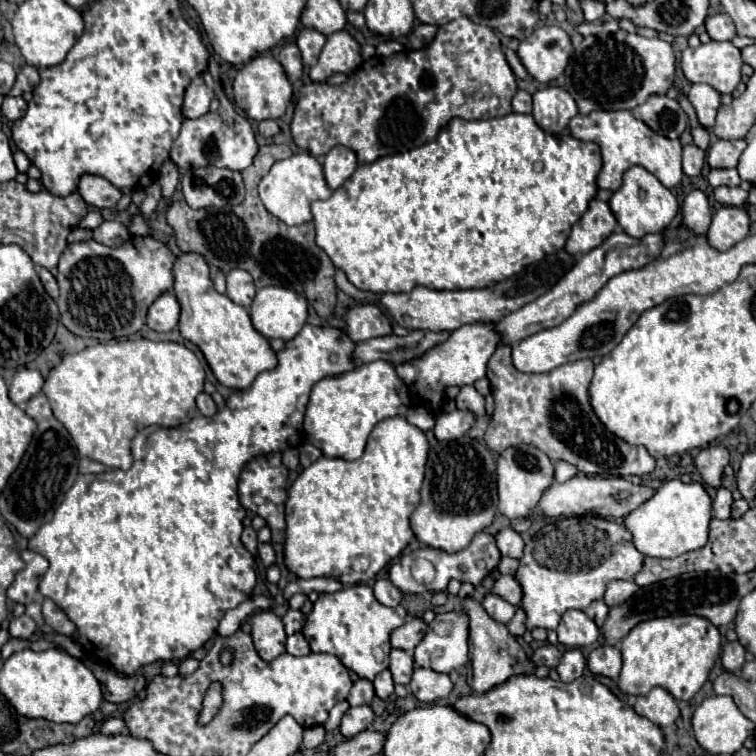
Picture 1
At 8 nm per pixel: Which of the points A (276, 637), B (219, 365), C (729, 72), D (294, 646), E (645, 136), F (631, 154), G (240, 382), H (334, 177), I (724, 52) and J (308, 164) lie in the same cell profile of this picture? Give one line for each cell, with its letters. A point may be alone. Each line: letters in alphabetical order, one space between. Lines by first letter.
A
B G
C I
D
E F
H
J

